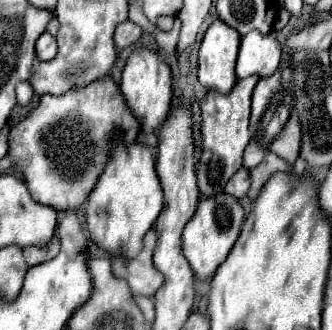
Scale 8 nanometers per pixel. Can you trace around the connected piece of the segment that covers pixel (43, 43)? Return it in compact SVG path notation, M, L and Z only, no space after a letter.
M49 33L41 35L41 39L37 39L35 53L37 53L39 61L51 61L57 55L57 41L55 41L55 37L51 37Z

